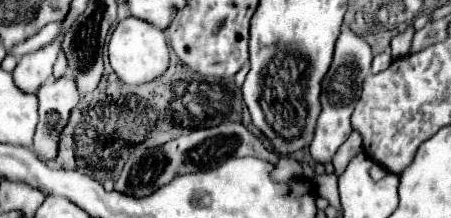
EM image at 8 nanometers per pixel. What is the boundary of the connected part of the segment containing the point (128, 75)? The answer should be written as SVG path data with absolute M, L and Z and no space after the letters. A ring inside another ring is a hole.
M128 16L118 22L118 26L114 28L110 42L108 42L108 54L110 54L112 70L126 84L150 82L154 78L160 78L168 68L168 46L166 46L164 30L160 30L144 20L138 20L134 16Z

